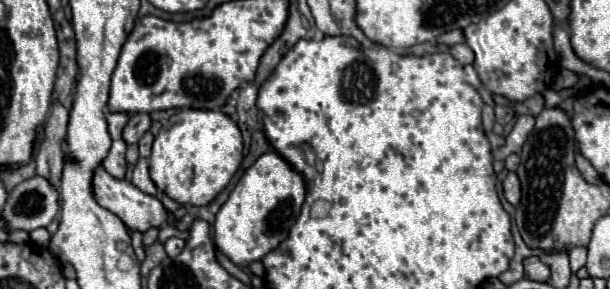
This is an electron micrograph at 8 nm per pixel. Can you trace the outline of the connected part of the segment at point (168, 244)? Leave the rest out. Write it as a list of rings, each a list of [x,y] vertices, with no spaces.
[[[171,237],[171,239],[165,241],[165,253],[169,257],[177,257],[183,247],[185,247],[185,241],[181,237]]]

